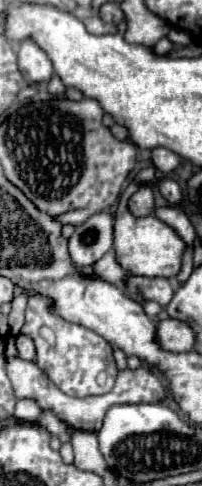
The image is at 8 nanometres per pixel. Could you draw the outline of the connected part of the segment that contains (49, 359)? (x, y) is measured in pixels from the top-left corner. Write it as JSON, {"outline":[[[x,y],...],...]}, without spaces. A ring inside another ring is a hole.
{"outline":[[[31,294],[27,312],[25,312],[25,324],[21,328],[23,334],[27,334],[37,348],[37,366],[49,376],[49,380],[63,390],[69,396],[93,396],[93,394],[105,394],[113,388],[117,378],[117,366],[113,360],[113,348],[107,340],[103,340],[93,330],[63,320],[61,316],[55,316],[51,312],[51,300],[41,294]],[[47,326],[55,334],[55,342],[47,342],[39,332]]]}

